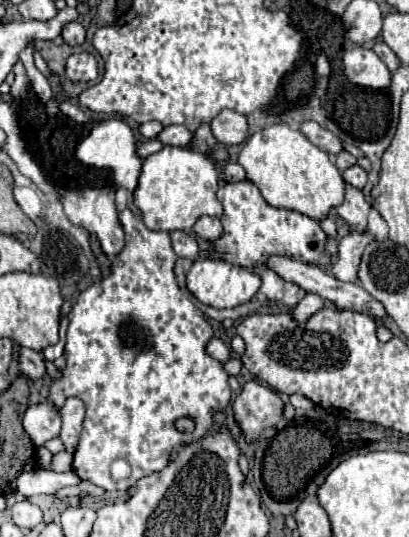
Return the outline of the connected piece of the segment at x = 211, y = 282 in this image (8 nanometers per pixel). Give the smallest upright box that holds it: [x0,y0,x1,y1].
[187,259,261,309]

